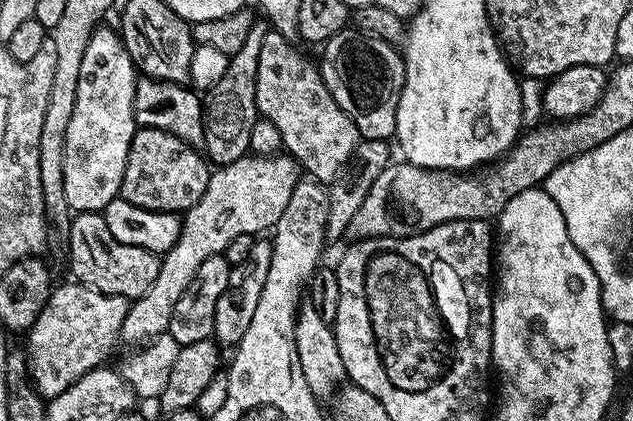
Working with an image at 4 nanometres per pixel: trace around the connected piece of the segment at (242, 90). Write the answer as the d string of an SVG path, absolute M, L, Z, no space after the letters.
M256 19L236 54L229 56L226 72L202 97L204 102L203 152L213 166L229 165L249 156L250 131L258 119L256 112L256 80L258 79L258 54L262 52L262 39L270 32L267 20Z

